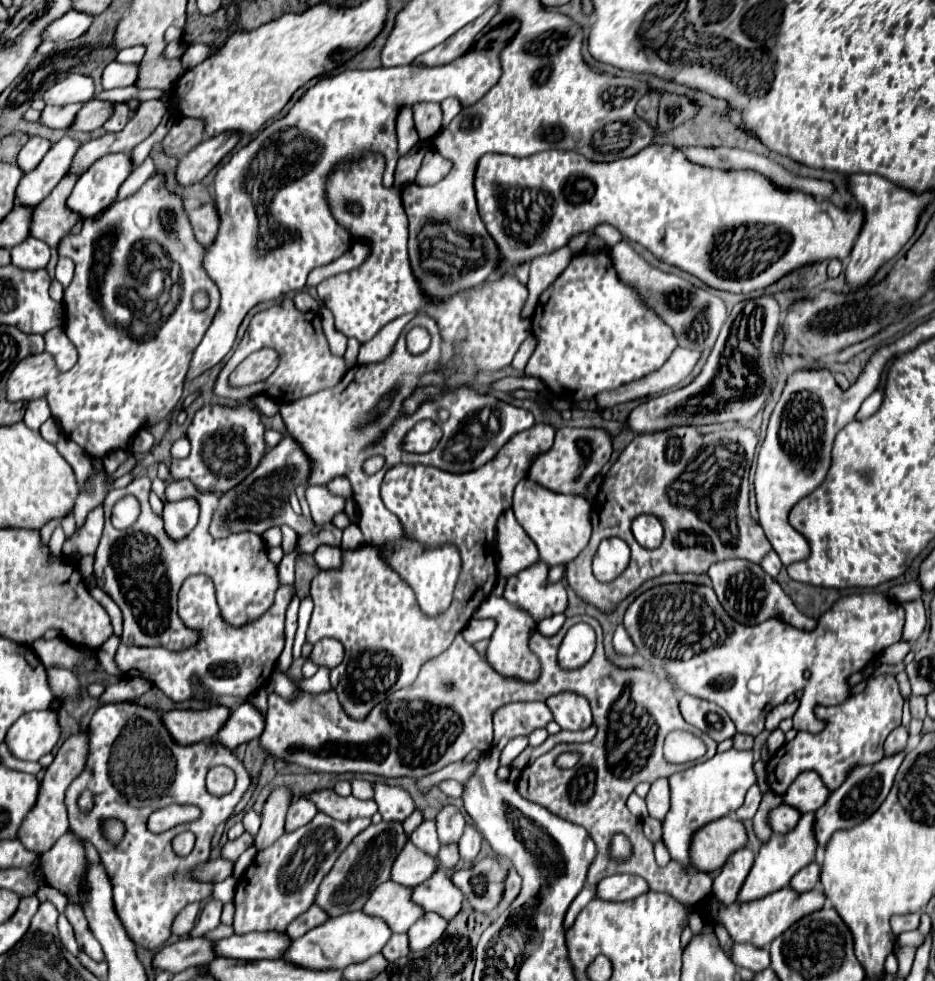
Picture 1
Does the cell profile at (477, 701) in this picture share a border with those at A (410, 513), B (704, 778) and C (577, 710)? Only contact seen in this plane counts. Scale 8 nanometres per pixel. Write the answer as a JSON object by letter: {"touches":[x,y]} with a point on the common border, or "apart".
{"A":{"touches":[393,691]},"B":{"touches":[682,770]},"C":{"touches":[579,694]}}

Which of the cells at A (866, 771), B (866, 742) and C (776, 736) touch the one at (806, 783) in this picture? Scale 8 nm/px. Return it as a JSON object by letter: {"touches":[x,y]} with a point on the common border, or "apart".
{"A":{"touches":[823,803]},"B":{"touches":[805,771]},"C":"apart"}

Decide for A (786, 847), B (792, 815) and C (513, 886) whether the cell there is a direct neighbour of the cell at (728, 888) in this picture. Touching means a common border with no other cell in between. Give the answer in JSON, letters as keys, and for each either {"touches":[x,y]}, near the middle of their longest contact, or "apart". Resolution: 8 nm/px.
{"A":{"touches":[746,876]},"B":"apart","C":"apart"}

